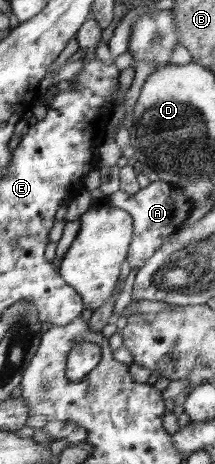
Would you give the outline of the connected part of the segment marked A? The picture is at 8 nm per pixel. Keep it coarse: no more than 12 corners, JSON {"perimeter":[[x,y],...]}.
{"perimeter":[[154,181],[107,204],[128,211],[134,238],[127,265],[141,269],[177,229],[193,201]]}

